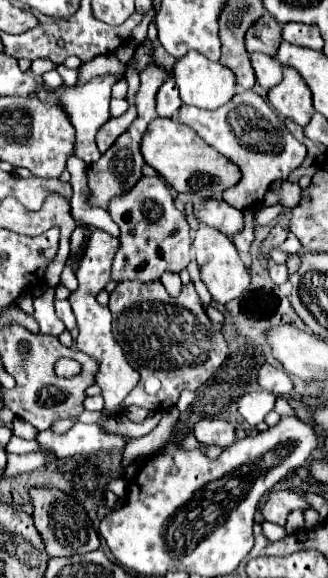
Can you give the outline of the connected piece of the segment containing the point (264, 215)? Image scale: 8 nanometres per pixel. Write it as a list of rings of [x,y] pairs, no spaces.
[[[278,203],[278,205],[272,205],[272,207],[262,207],[258,213],[256,213],[256,223],[258,225],[268,225],[272,221],[276,221],[280,215],[282,215],[284,207]]]

